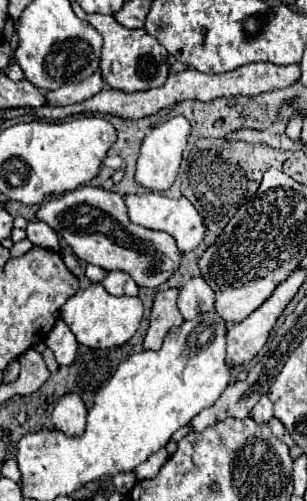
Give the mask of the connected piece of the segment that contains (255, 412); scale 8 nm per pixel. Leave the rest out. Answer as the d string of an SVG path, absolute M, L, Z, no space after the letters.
M262 395L260 401L254 405L254 409L250 411L250 417L256 423L268 423L270 417L272 417L272 401L266 395Z

